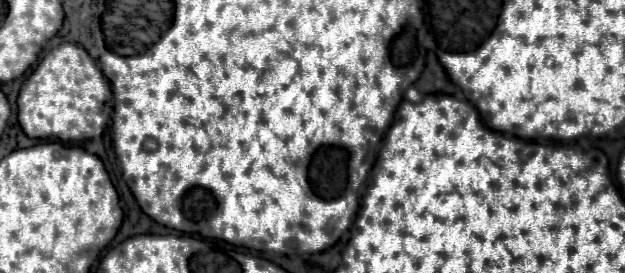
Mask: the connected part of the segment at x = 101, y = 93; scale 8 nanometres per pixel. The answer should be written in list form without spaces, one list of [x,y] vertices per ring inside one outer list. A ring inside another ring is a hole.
[[[72,42],[50,50],[24,82],[18,96],[18,122],[30,138],[88,140],[104,132],[106,102],[112,96],[110,82],[90,54]]]

